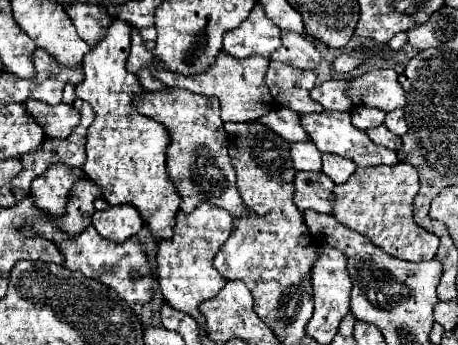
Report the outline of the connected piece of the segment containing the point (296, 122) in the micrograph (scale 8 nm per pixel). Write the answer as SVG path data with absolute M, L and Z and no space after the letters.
M280 107L278 111L270 111L268 115L260 117L258 123L264 125L264 127L274 129L276 135L280 135L280 137L282 137L284 141L288 141L288 143L296 143L296 141L306 141L306 139L310 139L310 137L306 135L304 127L300 125L300 117L298 117L294 111L286 109L286 107Z

